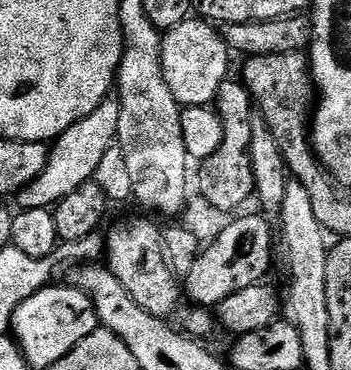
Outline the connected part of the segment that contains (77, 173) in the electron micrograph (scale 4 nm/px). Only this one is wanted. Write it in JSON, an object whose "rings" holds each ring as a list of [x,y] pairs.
{"rings":[[[117,97],[105,98],[84,120],[72,124],[60,137],[53,139],[48,150],[46,167],[44,172],[32,184],[28,184],[16,195],[17,204],[23,210],[32,208],[44,208],[49,210],[58,205],[64,196],[76,192],[85,182],[91,181],[94,173],[100,166],[100,160],[104,152],[115,145],[118,136],[118,125],[120,124],[120,102]]]}

